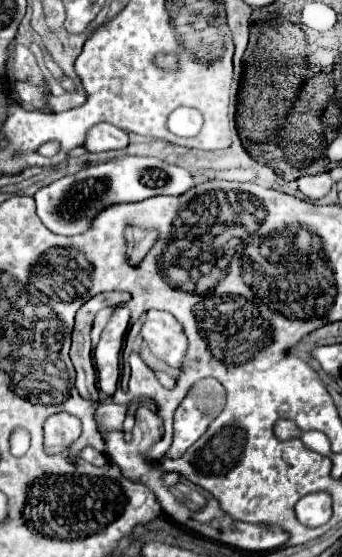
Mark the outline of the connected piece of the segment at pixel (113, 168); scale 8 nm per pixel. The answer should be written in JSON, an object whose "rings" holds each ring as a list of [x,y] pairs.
{"rings":[[[121,157],[107,163],[91,165],[75,175],[67,175],[35,193],[37,215],[43,225],[57,235],[79,235],[85,233],[93,217],[103,209],[117,203],[137,203],[153,195],[181,195],[195,185],[195,179],[187,169],[169,165],[153,157]]]}

